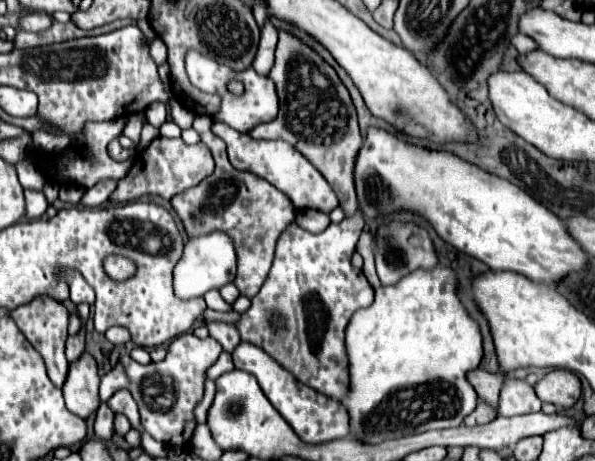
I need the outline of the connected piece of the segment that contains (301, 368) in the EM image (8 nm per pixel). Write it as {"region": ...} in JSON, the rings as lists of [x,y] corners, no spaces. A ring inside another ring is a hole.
{"region":[[[361,216],[345,218],[341,224],[329,224],[327,230],[319,234],[311,234],[297,226],[297,222],[289,224],[289,230],[281,232],[277,240],[273,266],[269,270],[269,278],[263,282],[259,294],[251,300],[251,308],[237,322],[237,330],[241,340],[251,342],[263,348],[267,354],[277,358],[281,366],[285,366],[299,382],[311,386],[313,390],[339,398],[349,392],[349,372],[347,372],[347,354],[345,354],[345,326],[351,314],[359,308],[365,308],[373,302],[373,288],[367,282],[365,274],[351,266],[351,256],[355,252],[359,234],[365,222]]]}

